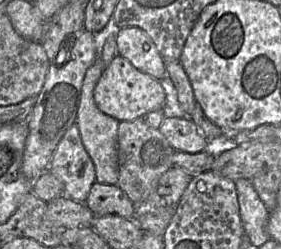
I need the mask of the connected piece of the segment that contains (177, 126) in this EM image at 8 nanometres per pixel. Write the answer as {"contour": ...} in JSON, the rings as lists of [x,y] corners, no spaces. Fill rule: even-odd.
{"contour":[[[165,117],[159,130],[175,151],[200,153],[207,144],[207,139],[190,117]]]}

